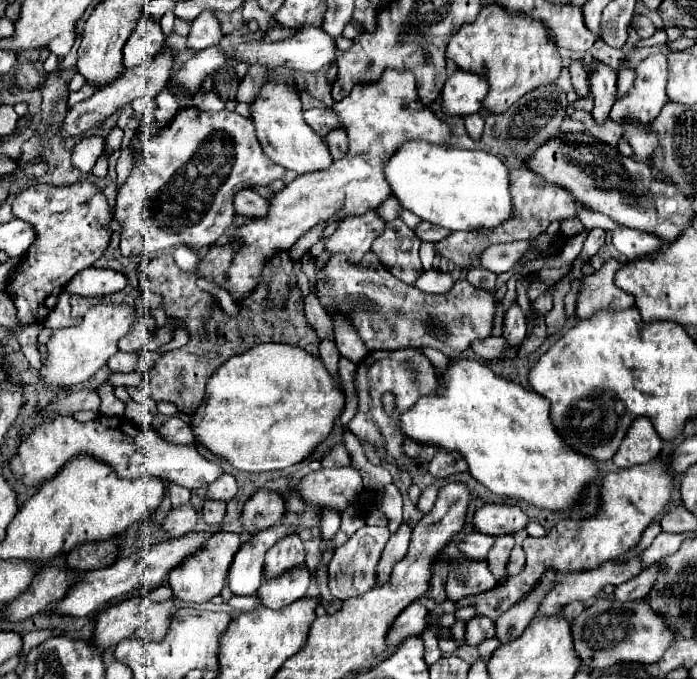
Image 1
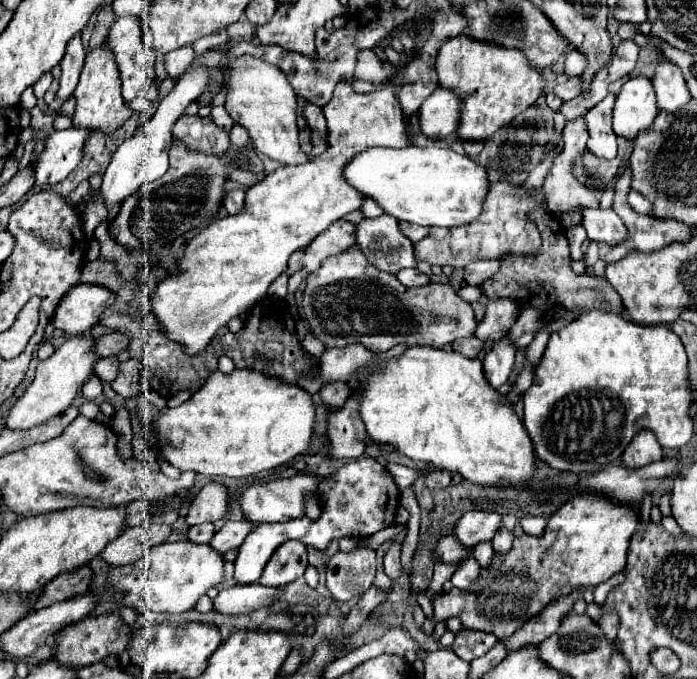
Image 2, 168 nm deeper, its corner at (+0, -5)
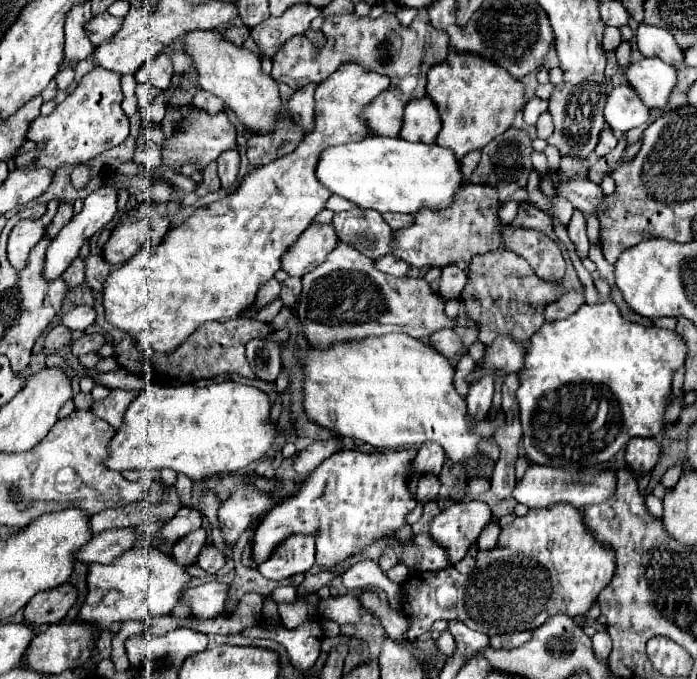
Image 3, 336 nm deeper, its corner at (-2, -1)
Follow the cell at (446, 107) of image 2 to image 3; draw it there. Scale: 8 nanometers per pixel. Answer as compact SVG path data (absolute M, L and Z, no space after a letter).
M428 98L414 100L404 110L400 136L408 142L434 142L440 132L438 108Z

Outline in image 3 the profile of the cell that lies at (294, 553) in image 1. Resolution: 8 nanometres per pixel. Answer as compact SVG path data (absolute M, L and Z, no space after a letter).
M290 536L268 560L258 564L258 572L270 580L284 580L300 572L308 572L315 563L315 540L312 536Z

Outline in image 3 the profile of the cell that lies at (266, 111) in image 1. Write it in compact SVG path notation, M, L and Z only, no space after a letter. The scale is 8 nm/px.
M192 30L184 36L182 46L192 58L200 86L222 98L244 126L252 128L254 132L268 132L274 128L282 100L274 78L262 72L260 56L252 54L244 46L234 46L232 42L224 40L218 30Z

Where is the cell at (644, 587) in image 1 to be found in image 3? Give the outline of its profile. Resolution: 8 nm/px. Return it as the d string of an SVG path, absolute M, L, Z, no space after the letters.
M604 630L604 632L598 632L592 640L594 640L594 654L596 654L602 662L606 662L608 654L610 654L610 648L612 648L612 640L608 638L608 632L606 632L606 630Z

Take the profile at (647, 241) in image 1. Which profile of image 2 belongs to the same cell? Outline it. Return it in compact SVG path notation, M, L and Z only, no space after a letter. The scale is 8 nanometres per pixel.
M588 208L584 212L582 226L588 232L590 240L606 242L610 246L618 246L628 240L628 228L622 222L622 218L612 210L600 210L600 208Z

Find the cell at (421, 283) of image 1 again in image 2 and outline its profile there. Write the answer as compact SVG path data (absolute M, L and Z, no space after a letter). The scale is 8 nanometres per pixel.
M406 268L406 270L400 270L400 272L396 274L396 278L398 278L404 286L408 286L408 288L418 288L418 286L430 284L430 276L418 272L418 268Z

